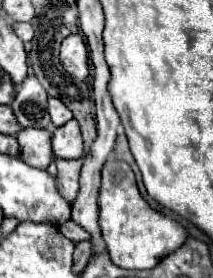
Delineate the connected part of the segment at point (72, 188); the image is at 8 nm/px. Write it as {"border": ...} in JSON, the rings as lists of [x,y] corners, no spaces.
{"border":[[[56,160],[58,166],[58,190],[60,194],[74,202],[76,194],[78,194],[78,174],[82,168],[82,160]]]}

